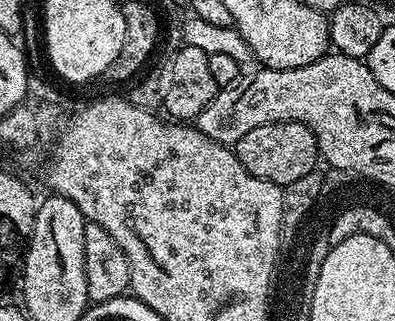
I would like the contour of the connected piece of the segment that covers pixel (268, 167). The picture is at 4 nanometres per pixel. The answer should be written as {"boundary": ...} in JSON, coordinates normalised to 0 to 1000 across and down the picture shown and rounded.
{"boundary":[[[762,383],[653,389],[653,402],[633,402],[623,427],[592,449],[592,467],[603,502],[643,551],[663,564],[704,564],[711,576],[754,567],[772,545],[797,536],[810,495],[795,414],[785,414],[785,402]]]}

